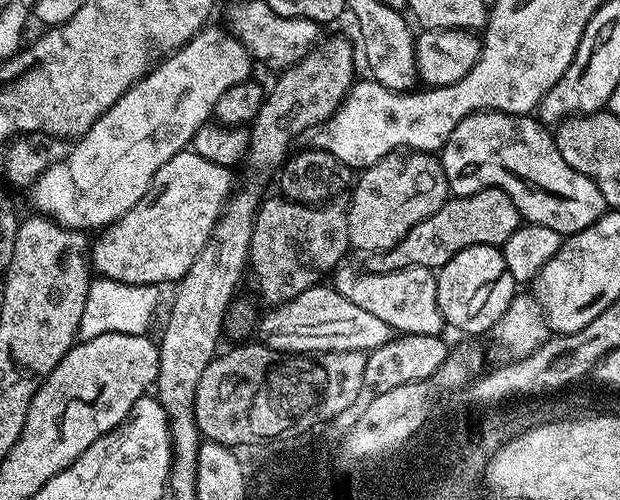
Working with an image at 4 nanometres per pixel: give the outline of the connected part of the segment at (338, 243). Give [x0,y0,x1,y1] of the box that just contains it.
[248,196,351,304]

